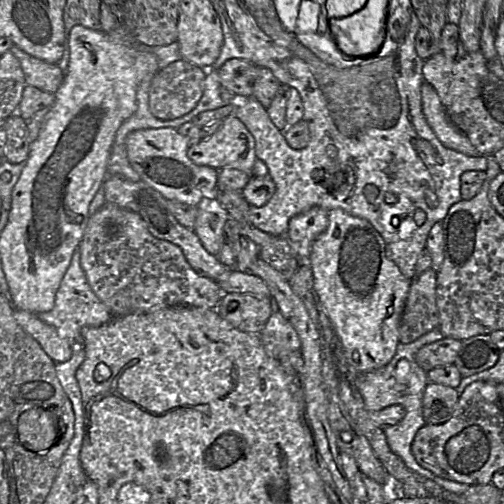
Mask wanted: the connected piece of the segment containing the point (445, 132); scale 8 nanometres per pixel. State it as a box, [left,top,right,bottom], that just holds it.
[421,81,481,156]

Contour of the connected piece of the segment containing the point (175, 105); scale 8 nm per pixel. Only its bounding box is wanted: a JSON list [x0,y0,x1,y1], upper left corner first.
[149,59,206,120]

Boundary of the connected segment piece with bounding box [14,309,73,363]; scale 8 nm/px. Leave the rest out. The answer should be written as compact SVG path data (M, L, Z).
M15 309L14 319L55 363L66 362L72 357L70 342L61 337L54 326L41 321L37 314Z

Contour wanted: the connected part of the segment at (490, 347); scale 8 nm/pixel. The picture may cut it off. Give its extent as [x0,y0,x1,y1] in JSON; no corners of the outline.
[454,334,500,377]

